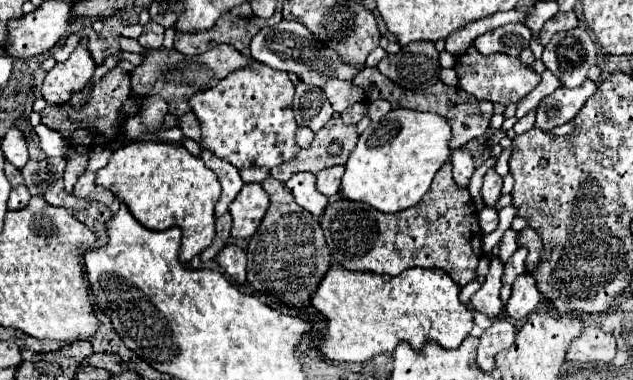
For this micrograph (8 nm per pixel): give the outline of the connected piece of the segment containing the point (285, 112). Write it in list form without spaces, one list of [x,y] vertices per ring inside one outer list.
[[[249,59],[247,67],[229,73],[229,77],[219,81],[215,87],[195,93],[189,99],[189,105],[201,125],[201,139],[199,139],[201,149],[211,151],[219,159],[225,159],[239,169],[245,169],[245,167],[271,169],[289,161],[289,157],[293,157],[295,151],[299,149],[299,145],[295,143],[297,123],[293,117],[293,93],[295,93],[293,81],[289,79],[285,71],[275,71],[267,65],[261,65],[259,61]]]

